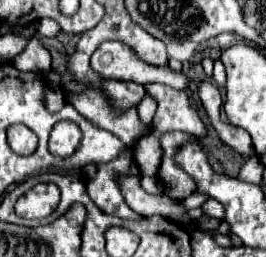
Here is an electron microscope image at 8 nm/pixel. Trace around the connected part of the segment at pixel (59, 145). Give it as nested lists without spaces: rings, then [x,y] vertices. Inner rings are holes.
[[[58,122],[50,132],[48,148],[54,156],[72,156],[80,148],[80,140],[82,132],[74,122]]]

